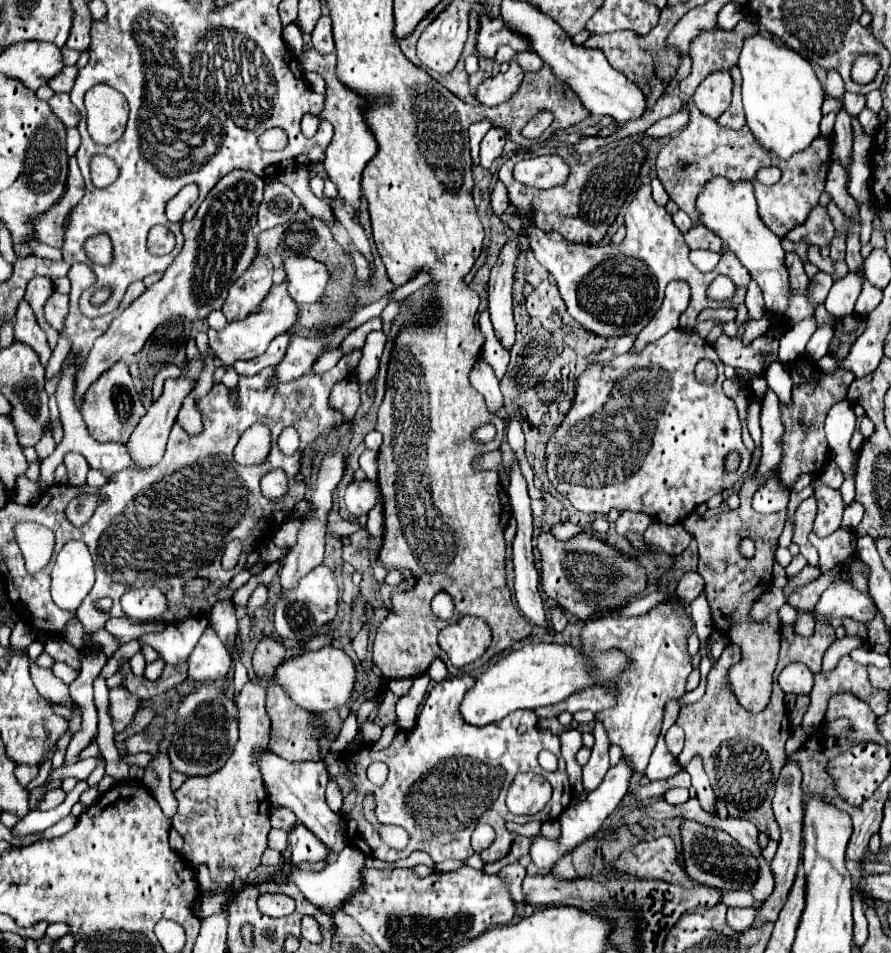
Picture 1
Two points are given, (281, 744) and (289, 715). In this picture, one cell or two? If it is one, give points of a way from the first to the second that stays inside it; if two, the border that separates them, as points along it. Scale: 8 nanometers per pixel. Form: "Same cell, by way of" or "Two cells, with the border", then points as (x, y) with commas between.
Same cell, by way of (284, 730)

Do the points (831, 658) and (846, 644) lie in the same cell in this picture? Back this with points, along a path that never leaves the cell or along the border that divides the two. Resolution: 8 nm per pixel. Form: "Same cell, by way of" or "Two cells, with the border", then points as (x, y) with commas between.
Same cell, by way of (837, 650)

